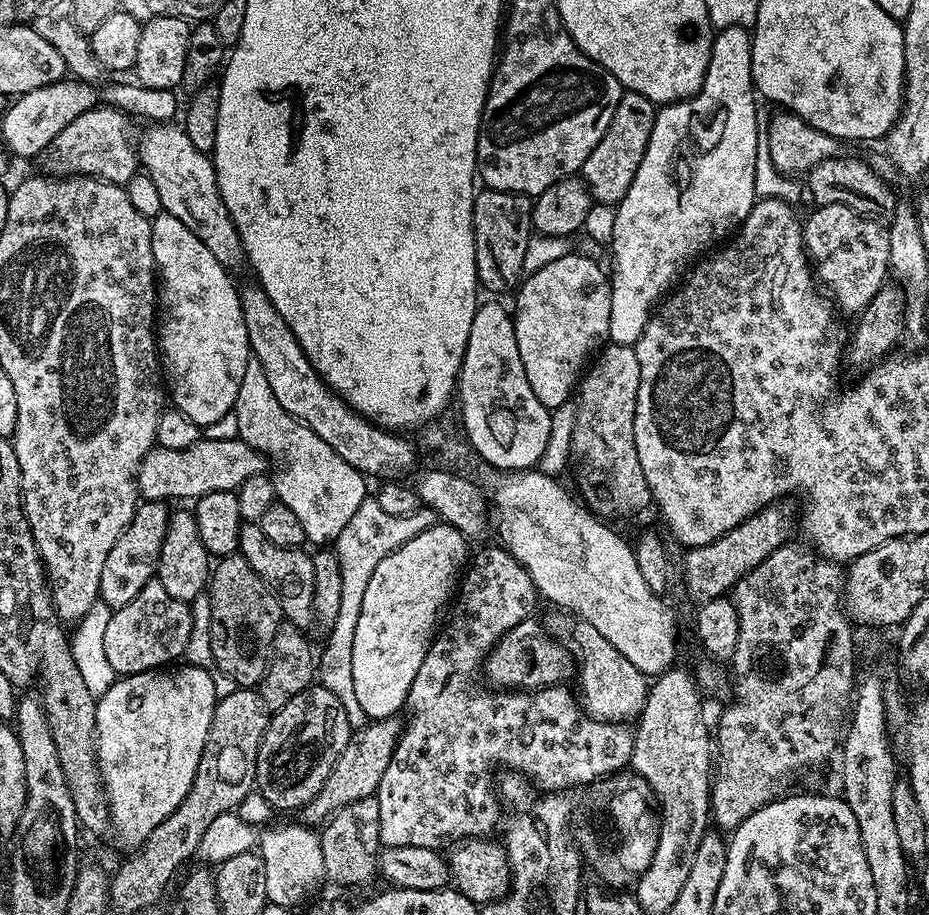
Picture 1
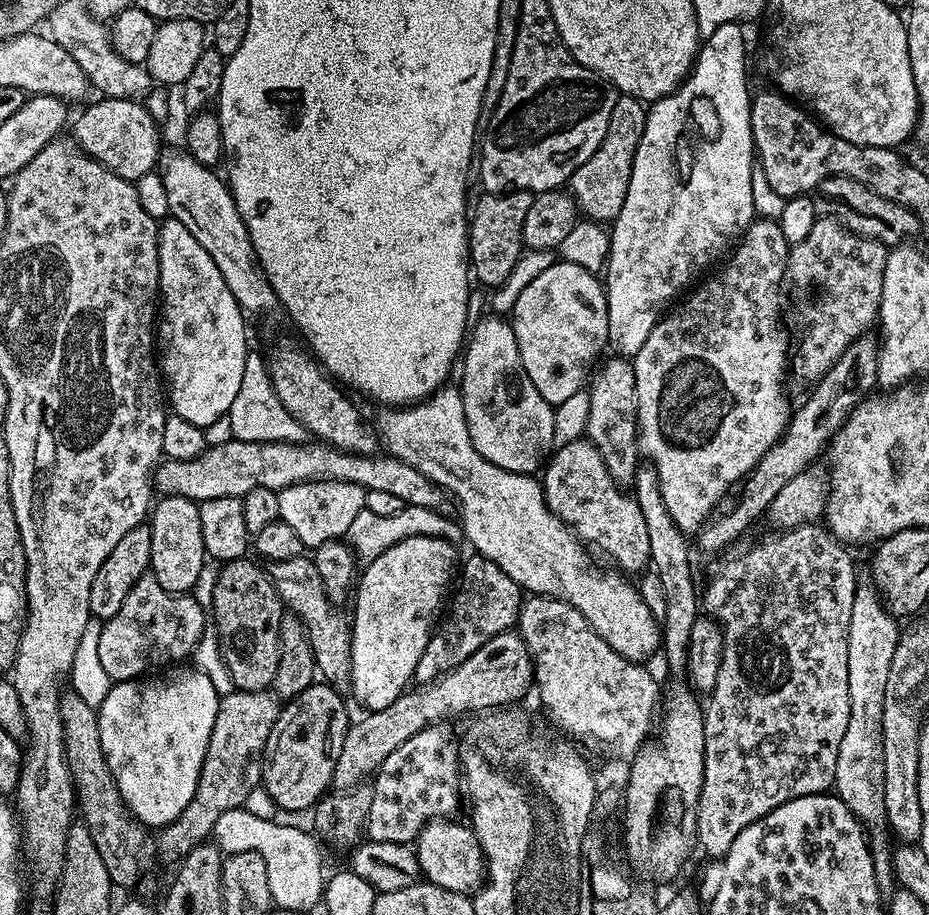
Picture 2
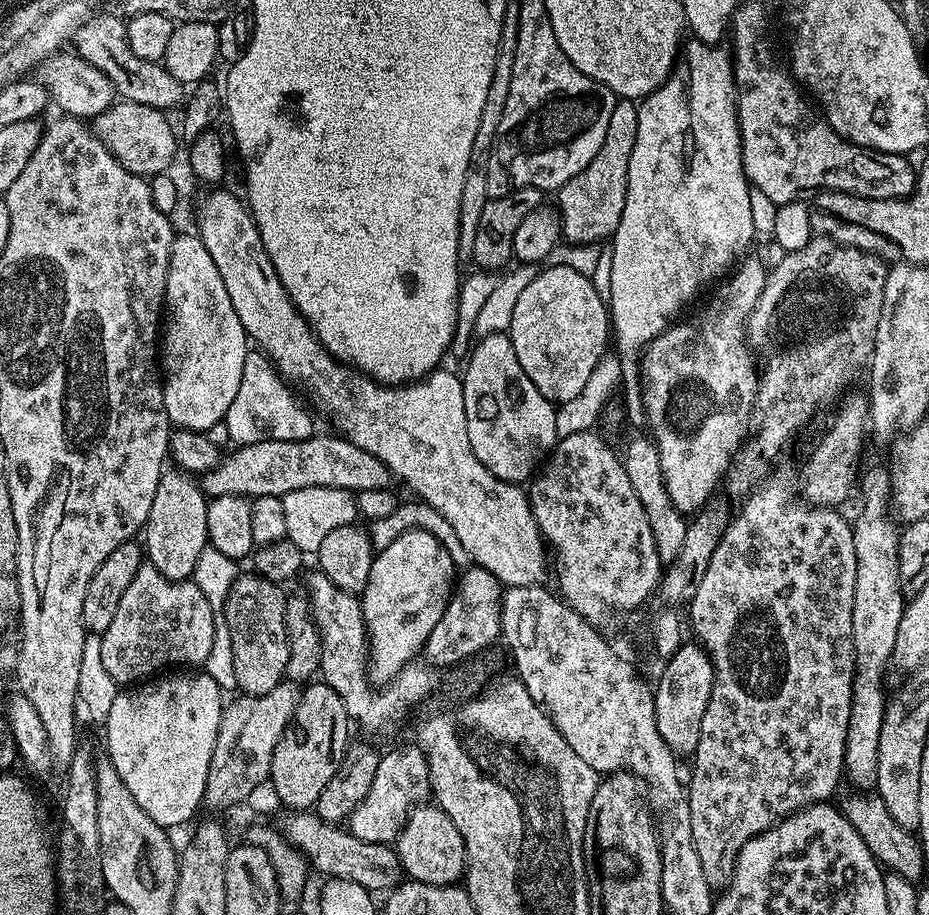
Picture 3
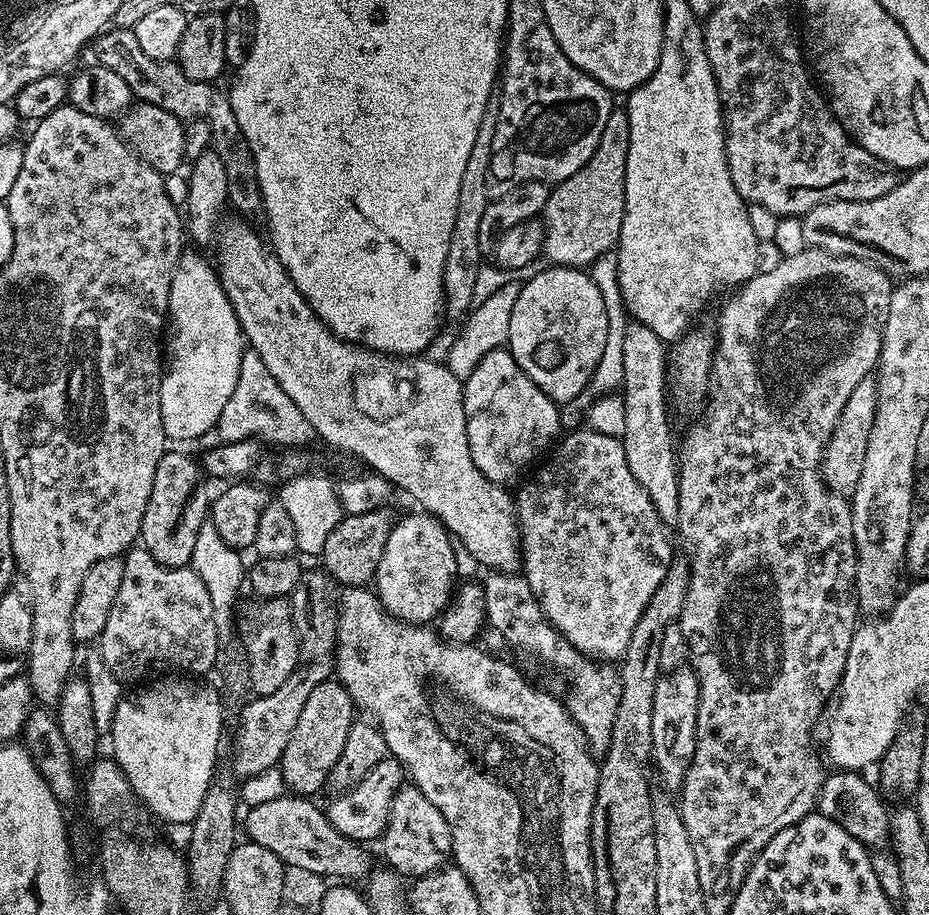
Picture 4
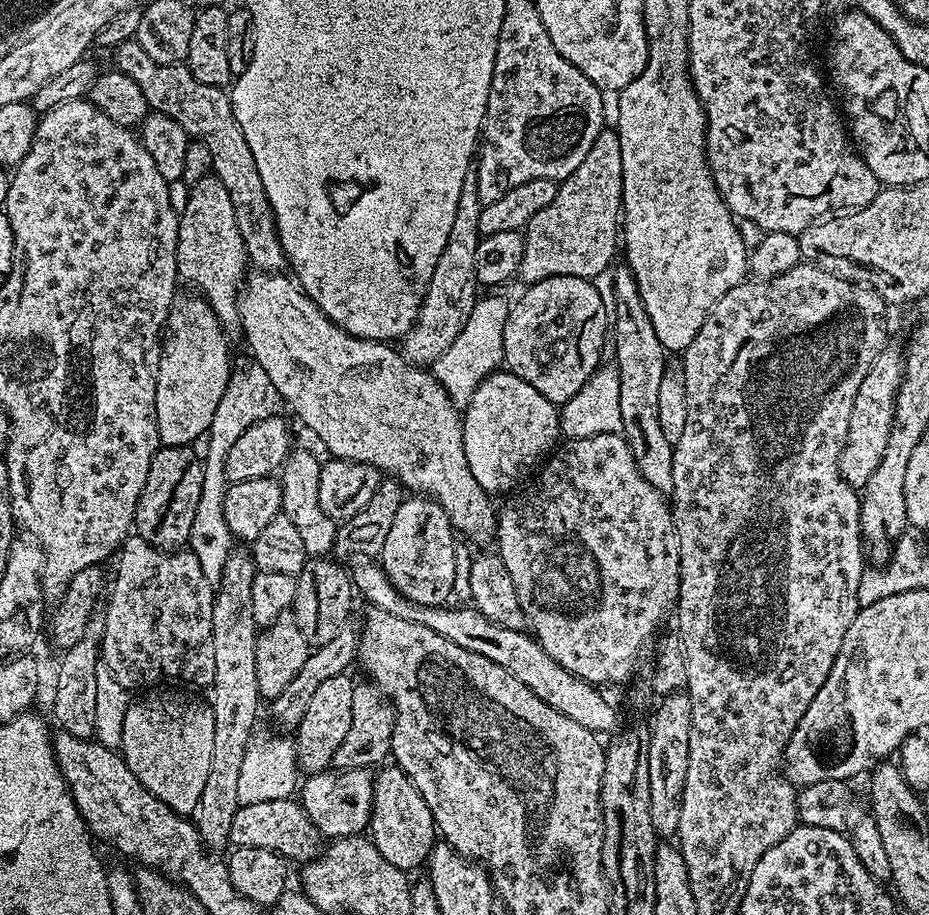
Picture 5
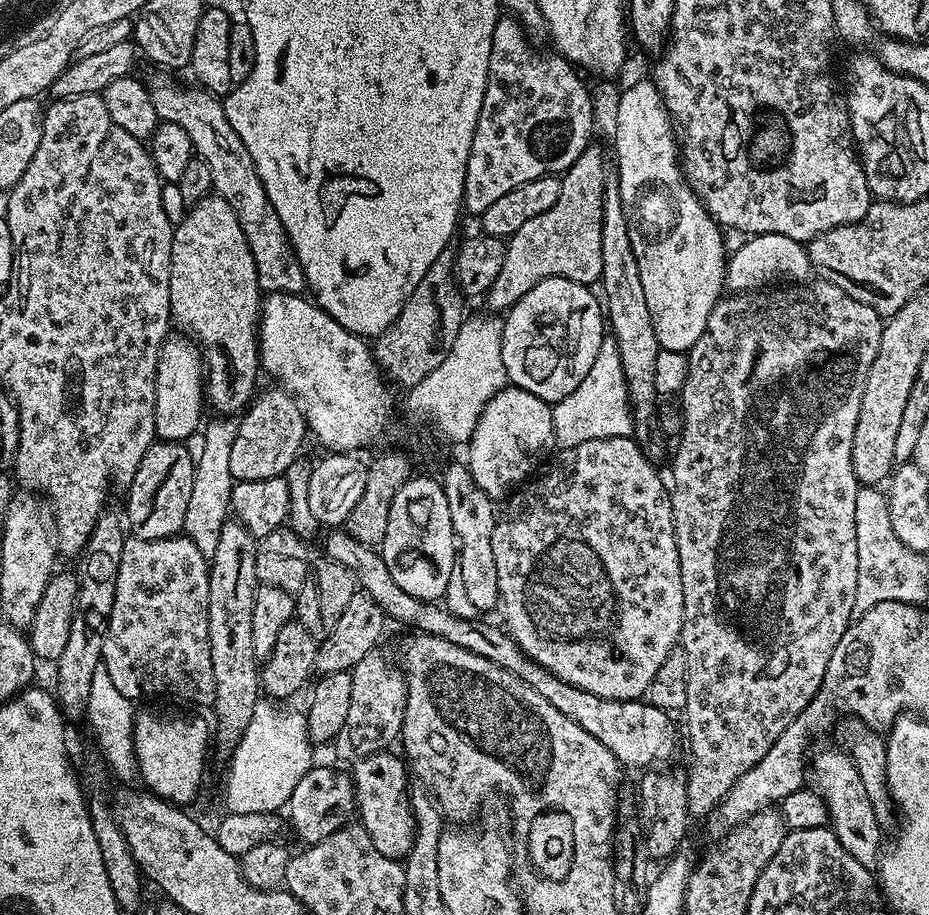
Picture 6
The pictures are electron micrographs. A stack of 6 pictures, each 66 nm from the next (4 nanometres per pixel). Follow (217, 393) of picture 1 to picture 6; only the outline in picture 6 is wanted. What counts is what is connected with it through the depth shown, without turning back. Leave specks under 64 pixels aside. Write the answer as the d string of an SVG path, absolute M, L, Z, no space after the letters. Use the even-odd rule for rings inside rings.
M169 335L160 347L156 367L156 435L161 441L185 441L188 435L194 434L201 427L204 408L206 412L206 363L200 357L201 349L195 339L184 336Z

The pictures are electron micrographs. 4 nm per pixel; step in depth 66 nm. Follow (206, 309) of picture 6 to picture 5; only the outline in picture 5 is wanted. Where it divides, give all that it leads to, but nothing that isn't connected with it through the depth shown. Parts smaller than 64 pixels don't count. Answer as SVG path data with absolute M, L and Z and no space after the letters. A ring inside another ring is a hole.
M214 174L198 178L198 182L189 187L186 210L182 210L178 215L177 277L183 283L185 280L186 283L193 284L196 287L193 289L202 293L221 324L235 325L240 318L238 301L249 263L242 234L238 234L238 218L234 218L230 193Z

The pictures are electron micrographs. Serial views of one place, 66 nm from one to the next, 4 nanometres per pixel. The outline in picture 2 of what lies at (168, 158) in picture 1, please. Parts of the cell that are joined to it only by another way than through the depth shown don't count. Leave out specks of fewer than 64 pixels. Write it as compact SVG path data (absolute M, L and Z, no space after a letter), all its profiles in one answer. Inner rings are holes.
M187 154L167 160L168 157L163 161L162 175L166 198L170 201L171 219L182 222L182 226L186 226L186 230L190 230L195 240L206 249L206 254L214 258L214 266L218 266L226 286L230 286L230 294L234 294L245 313L257 312L264 316L267 312L277 311L278 301L264 276L254 242L250 242L250 230L246 230L246 222L242 222L242 214L238 214L232 189L222 179L221 173L219 176L219 171L202 166L202 162Z

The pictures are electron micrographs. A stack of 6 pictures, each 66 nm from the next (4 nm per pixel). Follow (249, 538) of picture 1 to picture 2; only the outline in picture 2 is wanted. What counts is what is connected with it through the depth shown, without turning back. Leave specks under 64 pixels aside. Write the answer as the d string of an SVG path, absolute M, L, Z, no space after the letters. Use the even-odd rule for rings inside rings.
M307 555L285 560L273 560L267 565L266 571L272 578L272 585L280 595L285 609L298 618L306 626L306 634L310 634L310 646L314 650L316 671L327 683L333 686L347 685L352 679L351 674L351 644L352 629L344 622L341 609L333 605L322 586L322 577L318 574L318 566Z

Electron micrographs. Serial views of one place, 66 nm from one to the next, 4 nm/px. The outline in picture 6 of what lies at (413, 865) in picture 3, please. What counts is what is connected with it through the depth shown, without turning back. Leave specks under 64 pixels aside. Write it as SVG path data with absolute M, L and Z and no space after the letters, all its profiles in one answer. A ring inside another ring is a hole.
M385 750L357 760L351 765L350 775L352 777L352 789L356 791L358 822L364 827L366 834L370 834L370 842L374 846L374 850L378 850L378 854L386 854L386 858L391 860L403 861L412 845L412 839L416 833L416 823L412 817L412 801L410 799L410 787L408 788L406 780L406 778L408 779L406 764L399 755L396 757L394 753L395 751Z

